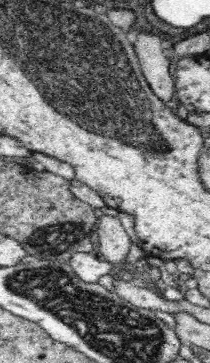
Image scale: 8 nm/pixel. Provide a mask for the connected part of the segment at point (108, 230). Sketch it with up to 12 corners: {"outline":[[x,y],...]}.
{"outline":[[99,215],[100,254],[124,265],[132,239],[117,216]]}

